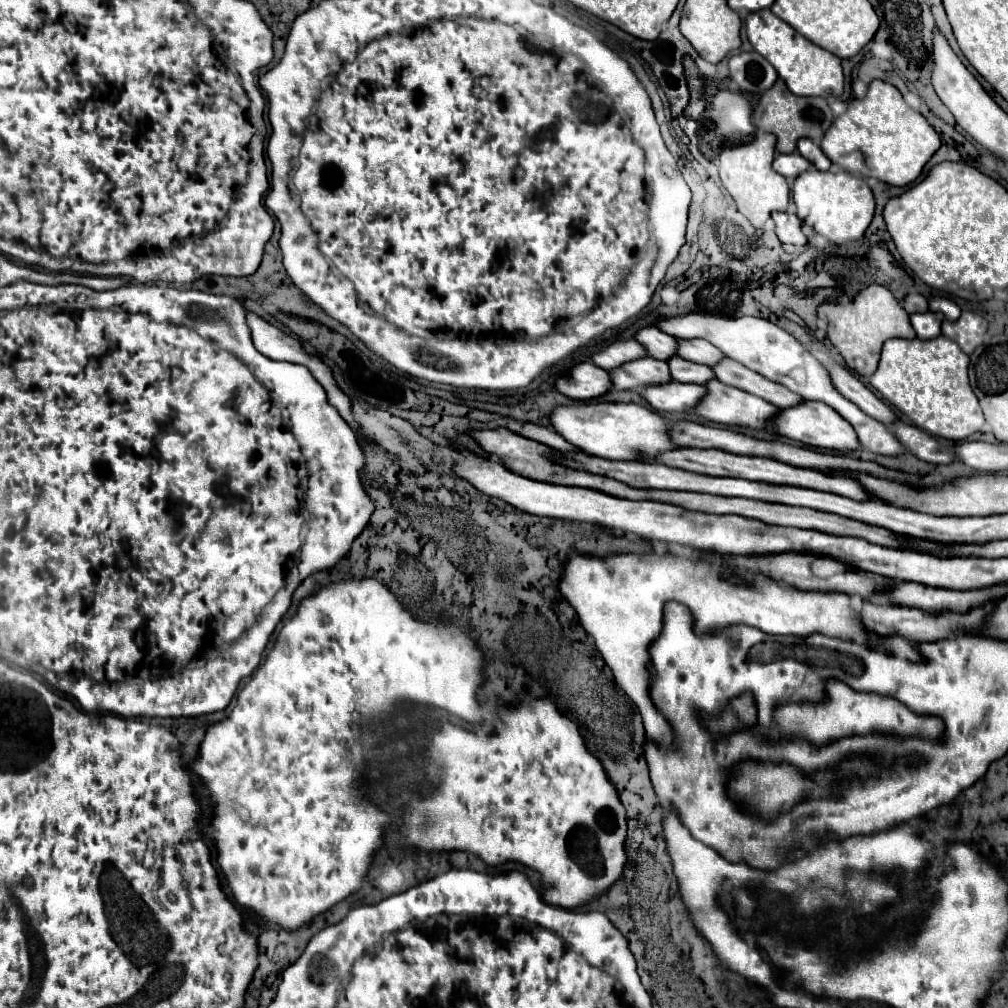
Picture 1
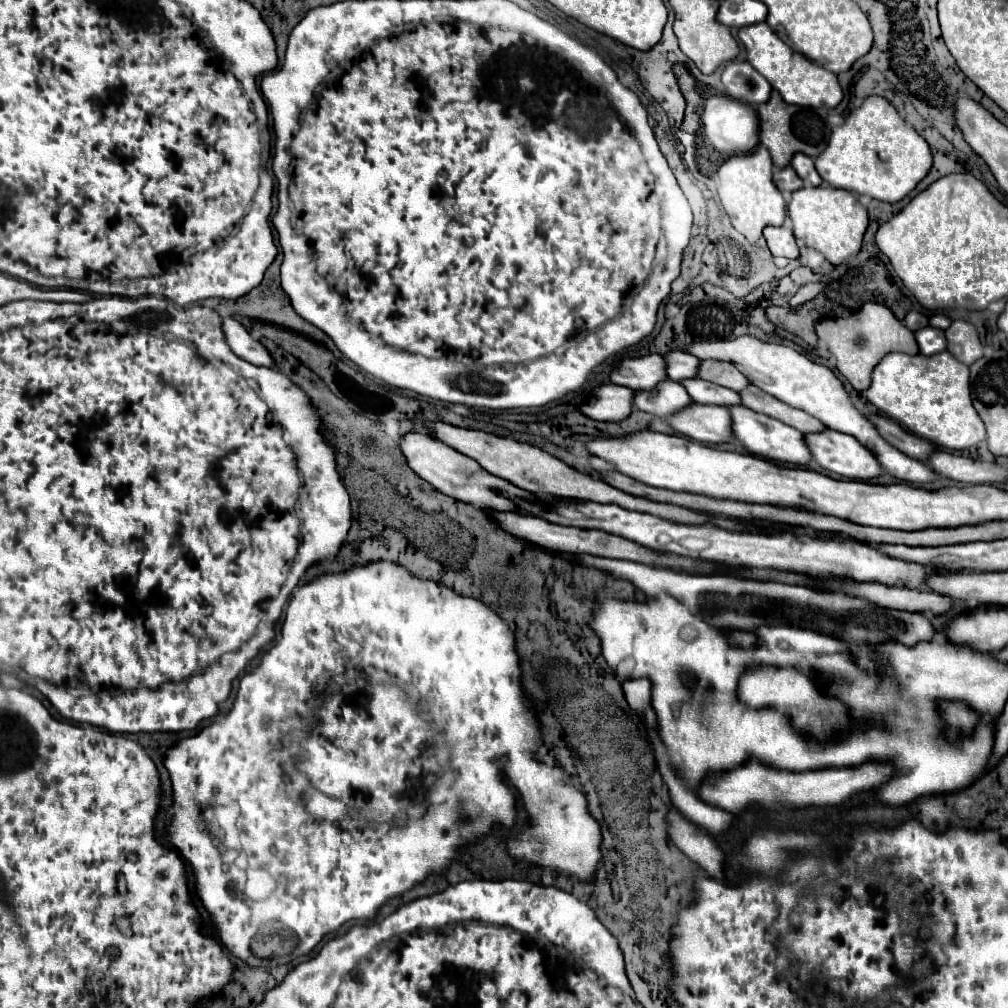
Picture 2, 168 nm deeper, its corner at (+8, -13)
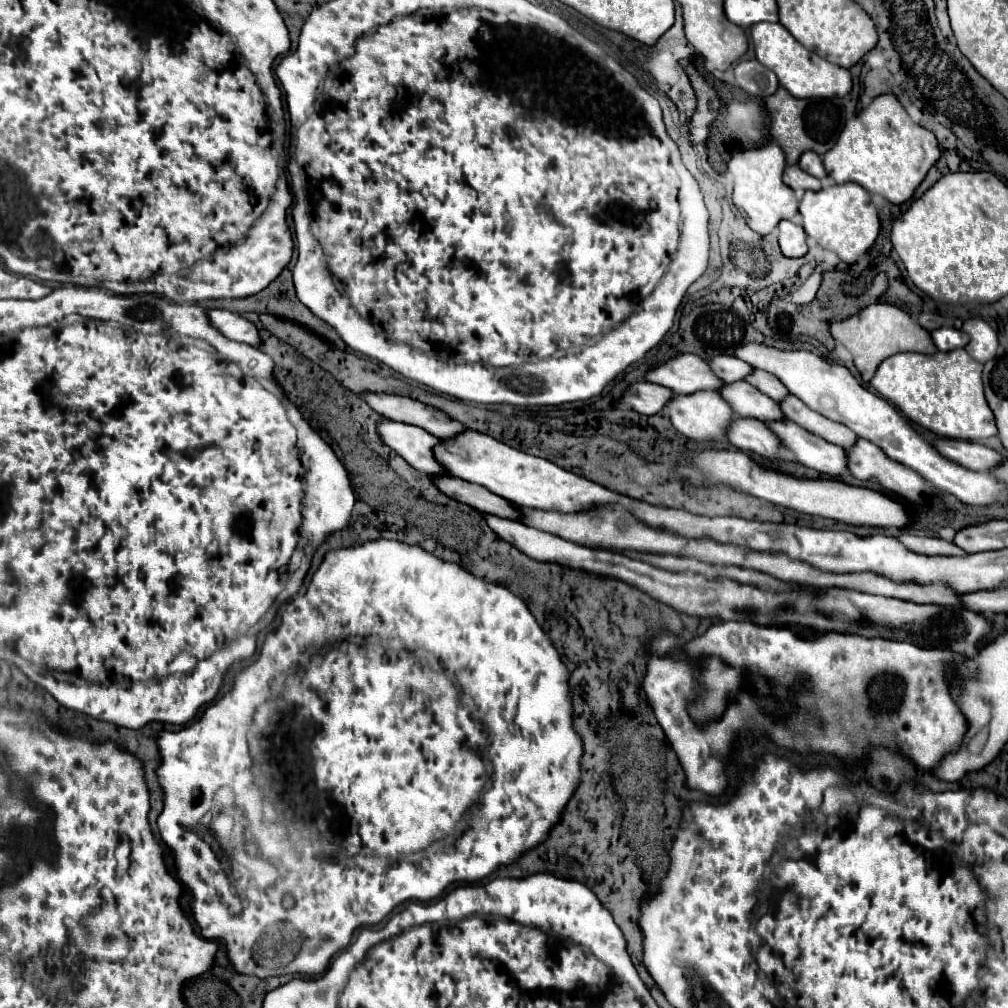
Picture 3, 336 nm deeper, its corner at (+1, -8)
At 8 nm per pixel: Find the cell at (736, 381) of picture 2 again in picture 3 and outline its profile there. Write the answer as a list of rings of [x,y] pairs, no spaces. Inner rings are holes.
[[[756,369],[756,375],[752,375],[752,379],[746,379],[746,381],[778,403],[782,403],[790,395],[790,391],[784,387],[784,383],[778,377],[770,375],[766,371],[760,371],[760,369]]]

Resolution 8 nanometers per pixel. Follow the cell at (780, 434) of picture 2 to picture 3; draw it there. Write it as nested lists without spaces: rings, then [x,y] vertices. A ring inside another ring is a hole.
[[[792,421],[768,423],[768,427],[772,427],[772,431],[780,435],[780,439],[784,439],[784,447],[792,451],[802,465],[832,477],[848,473],[848,455],[842,447],[824,443],[824,439],[804,431]]]

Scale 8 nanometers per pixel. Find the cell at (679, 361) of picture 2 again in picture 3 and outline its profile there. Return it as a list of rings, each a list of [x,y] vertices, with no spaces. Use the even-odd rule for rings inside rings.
[[[716,355],[708,363],[712,363],[712,371],[716,371],[716,375],[720,375],[720,379],[724,379],[726,383],[744,381],[754,371],[752,365],[730,355]]]

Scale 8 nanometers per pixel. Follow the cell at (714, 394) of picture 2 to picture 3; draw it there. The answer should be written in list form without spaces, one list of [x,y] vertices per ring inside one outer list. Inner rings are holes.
[[[728,383],[728,387],[724,387],[724,391],[720,391],[720,395],[724,395],[724,399],[728,399],[728,403],[732,403],[732,407],[736,407],[736,413],[740,417],[752,417],[764,423],[772,423],[772,421],[784,421],[786,415],[782,413],[780,405],[776,401],[772,401],[768,395],[760,393],[756,387],[752,387],[750,383]]]

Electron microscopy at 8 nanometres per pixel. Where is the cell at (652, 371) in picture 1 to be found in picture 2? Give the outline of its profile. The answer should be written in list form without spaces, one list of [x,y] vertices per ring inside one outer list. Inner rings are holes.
[[[661,380],[651,390],[635,390],[633,394],[633,406],[637,410],[655,414],[659,418],[667,418],[669,414],[689,406],[693,400],[685,392],[685,388],[679,382],[673,380]]]

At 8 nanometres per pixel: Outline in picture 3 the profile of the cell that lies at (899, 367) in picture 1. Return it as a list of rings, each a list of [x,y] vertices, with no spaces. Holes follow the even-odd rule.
[[[964,349],[948,353],[896,353],[882,361],[872,387],[894,403],[912,423],[946,439],[980,441],[998,433],[994,415],[986,403],[982,389],[982,365]]]

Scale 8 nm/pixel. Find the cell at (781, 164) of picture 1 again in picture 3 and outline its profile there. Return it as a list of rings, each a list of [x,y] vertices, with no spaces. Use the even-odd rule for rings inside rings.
[[[798,165],[786,167],[786,171],[784,171],[784,183],[788,187],[792,187],[794,191],[796,189],[812,189],[812,191],[820,191],[822,189],[822,181],[816,179],[816,177],[812,177],[812,175],[808,175],[808,173],[804,173]]]

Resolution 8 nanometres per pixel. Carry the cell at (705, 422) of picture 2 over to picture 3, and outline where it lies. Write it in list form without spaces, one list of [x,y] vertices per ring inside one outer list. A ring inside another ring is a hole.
[[[736,417],[736,423],[728,427],[728,441],[738,449],[752,451],[768,461],[784,461],[790,457],[780,437],[774,435],[768,425],[756,419]]]

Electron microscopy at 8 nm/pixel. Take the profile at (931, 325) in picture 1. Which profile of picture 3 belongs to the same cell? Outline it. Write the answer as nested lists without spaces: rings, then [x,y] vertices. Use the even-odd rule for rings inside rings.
[[[940,327],[940,329],[932,331],[930,335],[932,335],[938,351],[952,351],[952,349],[964,347],[968,343],[968,335],[964,335],[964,331],[958,331],[954,327]]]

